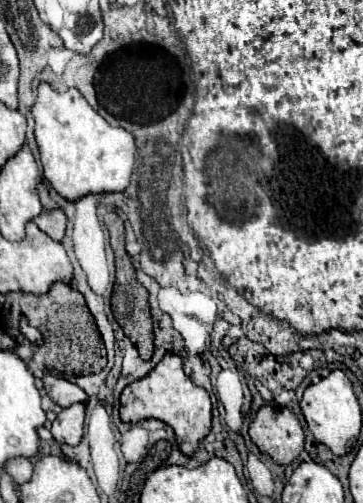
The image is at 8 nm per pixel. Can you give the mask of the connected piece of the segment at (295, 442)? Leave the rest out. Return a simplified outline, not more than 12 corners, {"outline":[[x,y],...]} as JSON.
{"outline":[[265,404],[251,442],[277,464],[303,450],[303,430],[285,406]]}

